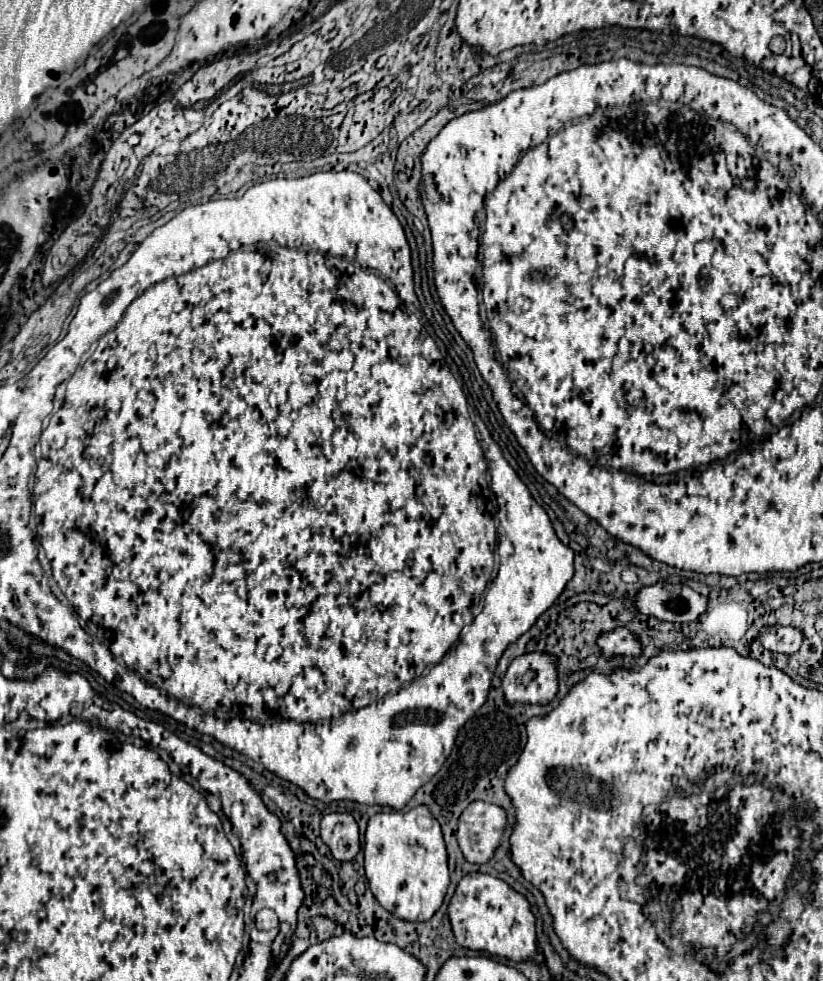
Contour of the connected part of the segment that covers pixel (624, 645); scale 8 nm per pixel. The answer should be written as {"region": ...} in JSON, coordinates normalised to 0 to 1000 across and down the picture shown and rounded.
{"region":[[[750,639],[745,643],[730,645],[725,651],[730,670],[742,672],[747,668],[767,668],[767,670],[776,670],[781,666],[781,660],[776,655],[776,651],[772,651],[772,645],[767,645],[759,639]]]}

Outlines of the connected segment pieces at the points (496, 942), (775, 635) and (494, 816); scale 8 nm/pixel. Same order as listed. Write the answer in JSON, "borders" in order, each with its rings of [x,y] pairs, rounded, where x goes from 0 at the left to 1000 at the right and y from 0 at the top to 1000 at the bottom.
{"borders":[[[[592,890],[565,892],[546,920],[546,939],[558,963],[575,969],[592,969],[597,973],[616,976],[621,980],[650,980],[662,982],[660,971],[652,965],[650,933],[640,914],[628,910],[614,898]]],[[[930,637],[925,639],[925,655],[930,662],[939,666],[966,666],[976,655],[976,645],[964,639],[949,639],[949,637]]],[[[575,817],[558,835],[555,857],[570,880],[592,880],[609,859],[616,827],[606,821]]]]}

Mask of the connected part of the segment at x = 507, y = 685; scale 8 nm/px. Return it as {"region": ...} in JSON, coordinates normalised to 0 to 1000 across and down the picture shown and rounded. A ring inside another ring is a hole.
{"region":[[[638,666],[626,670],[611,690],[611,704],[618,717],[665,719],[679,704],[677,670],[670,666]],[[650,684],[650,692],[638,696],[638,686]]]}

